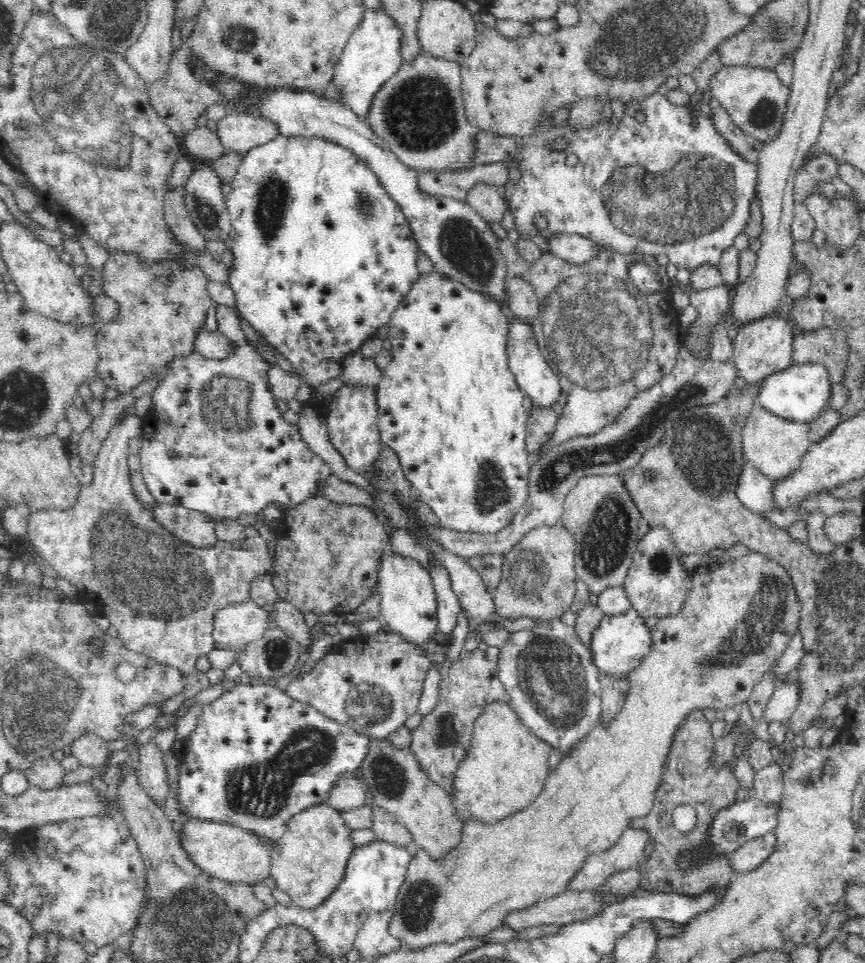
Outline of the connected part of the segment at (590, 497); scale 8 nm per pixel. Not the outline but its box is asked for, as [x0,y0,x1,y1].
[560,475,641,594]

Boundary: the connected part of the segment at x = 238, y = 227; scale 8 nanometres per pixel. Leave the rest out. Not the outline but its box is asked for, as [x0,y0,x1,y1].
[224,134,418,391]

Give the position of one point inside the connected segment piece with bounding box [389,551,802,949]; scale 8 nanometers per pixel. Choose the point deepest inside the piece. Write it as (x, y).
(736, 620)

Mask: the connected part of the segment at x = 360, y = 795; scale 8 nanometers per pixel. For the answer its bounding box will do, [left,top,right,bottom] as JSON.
[325,772,367,813]

